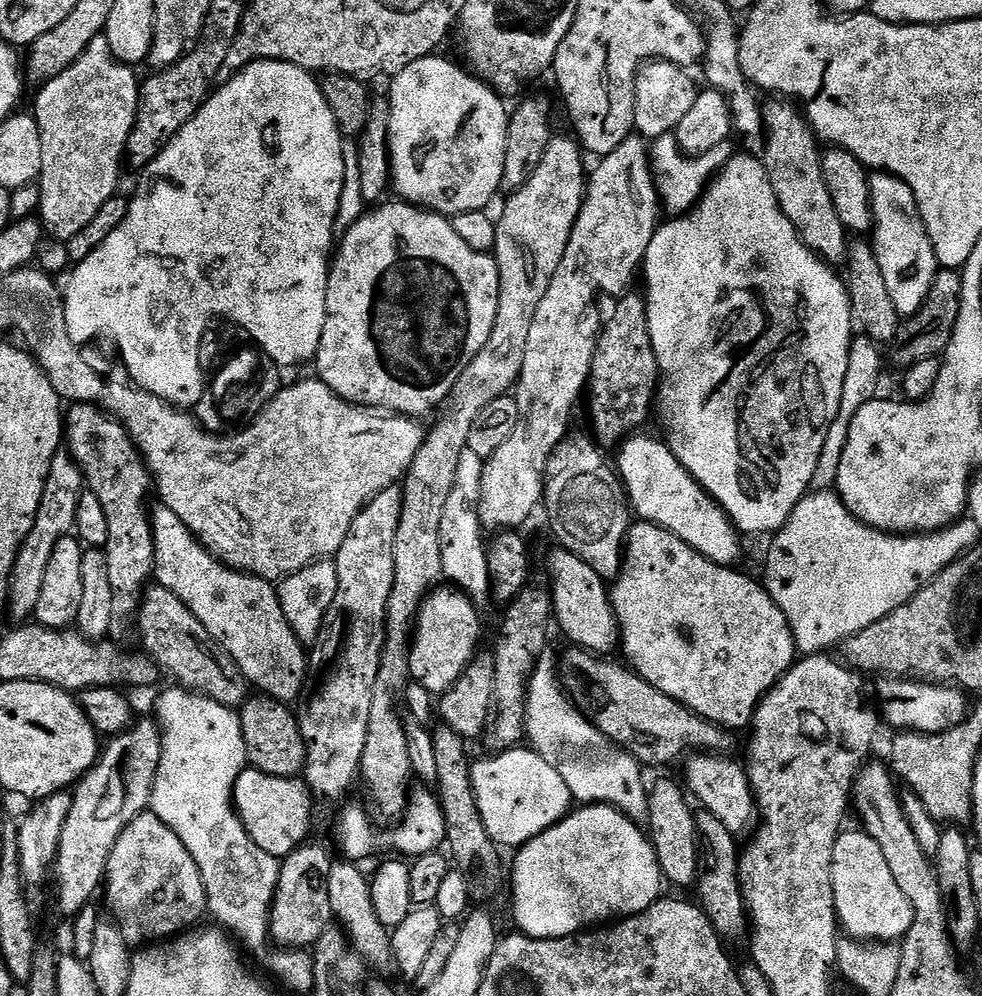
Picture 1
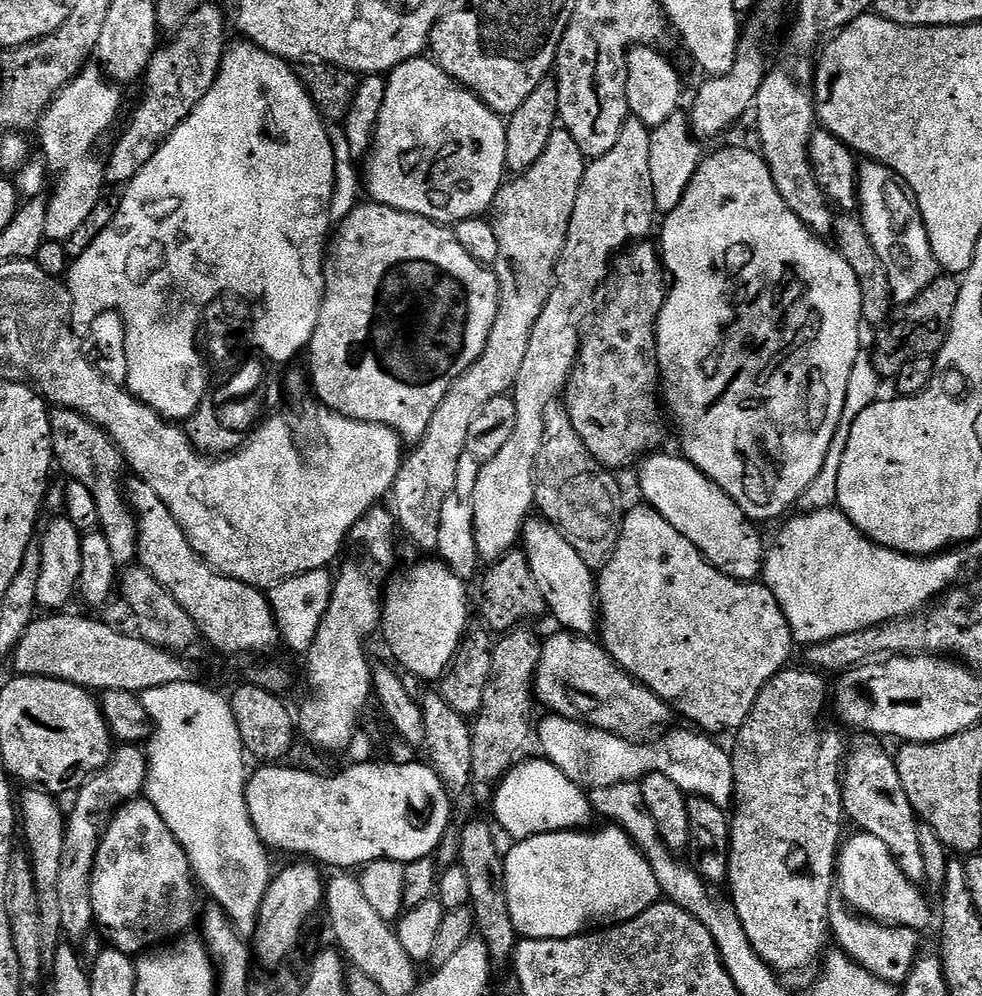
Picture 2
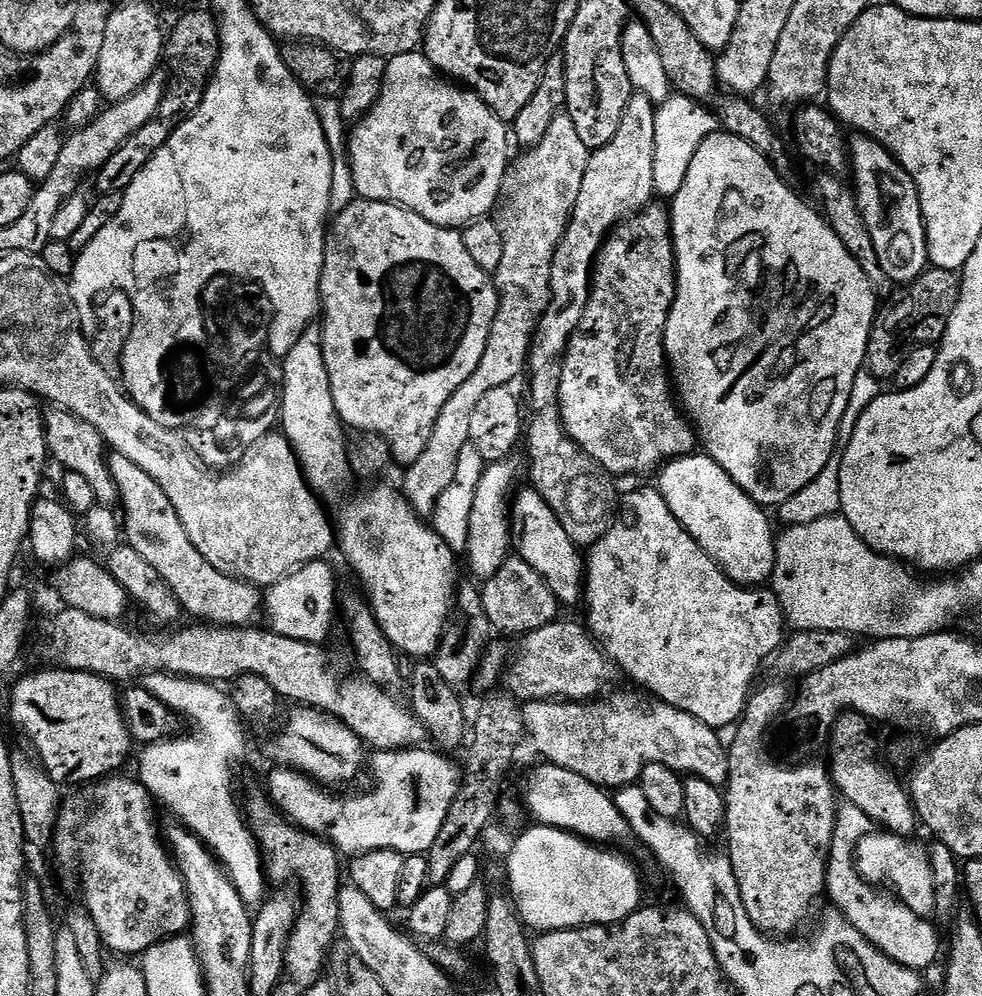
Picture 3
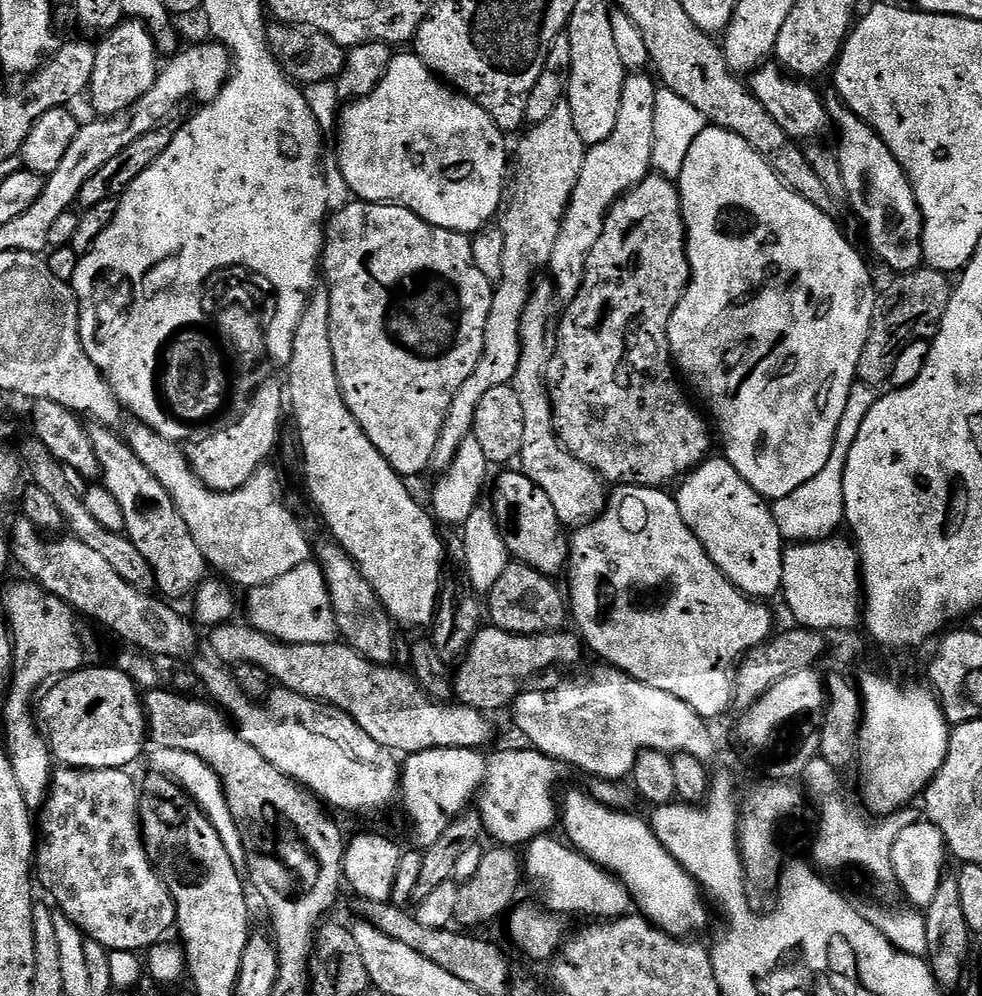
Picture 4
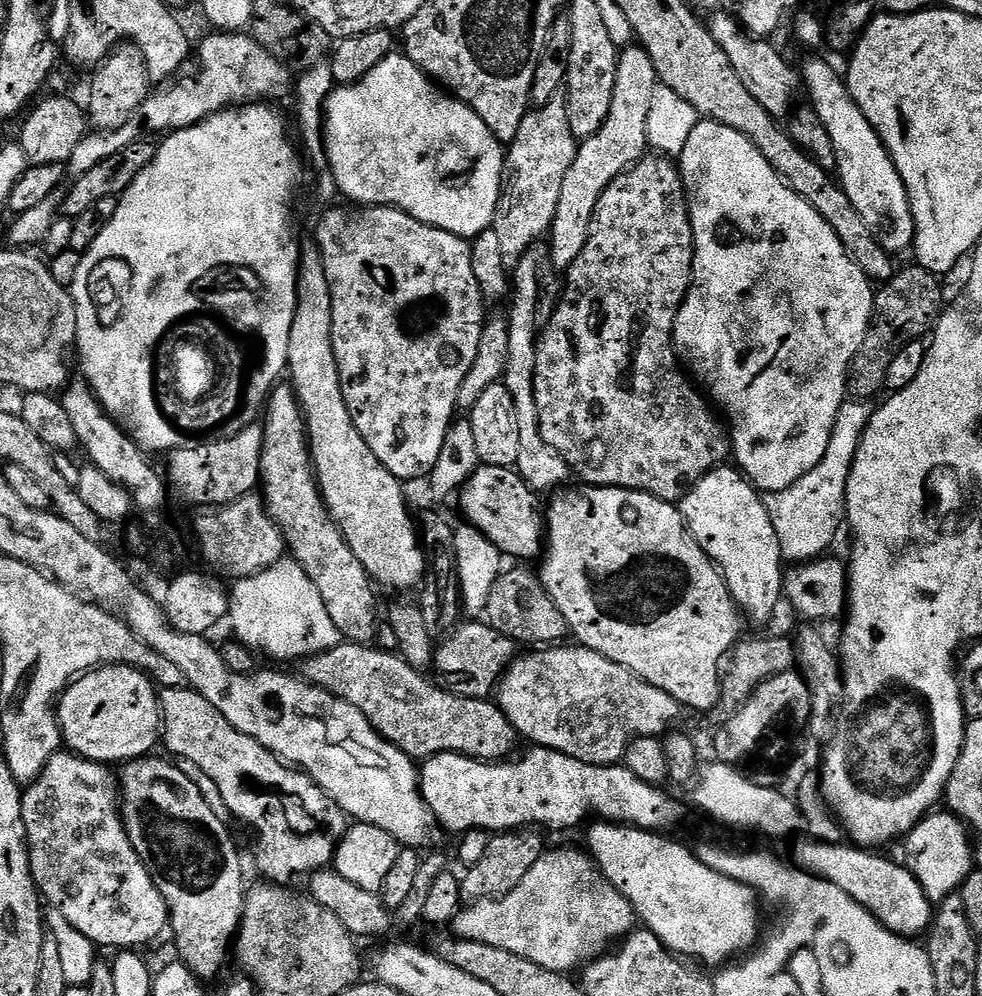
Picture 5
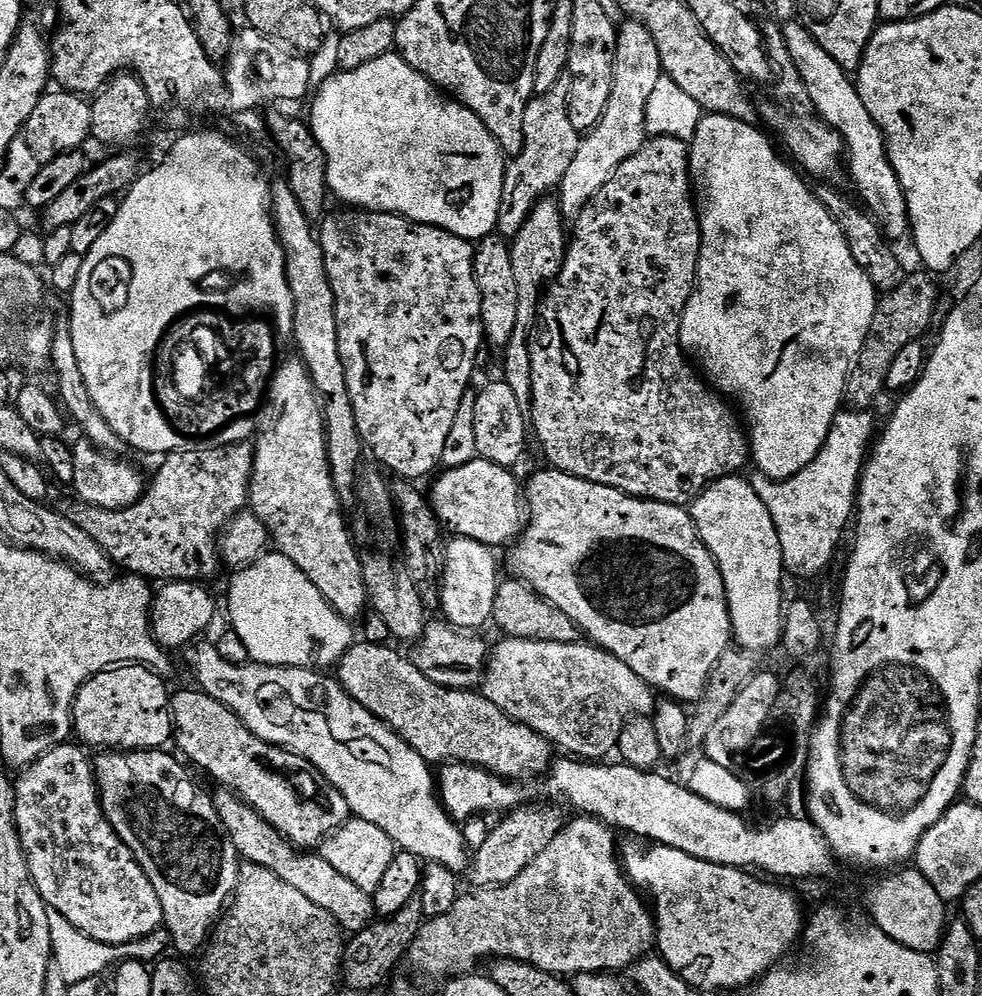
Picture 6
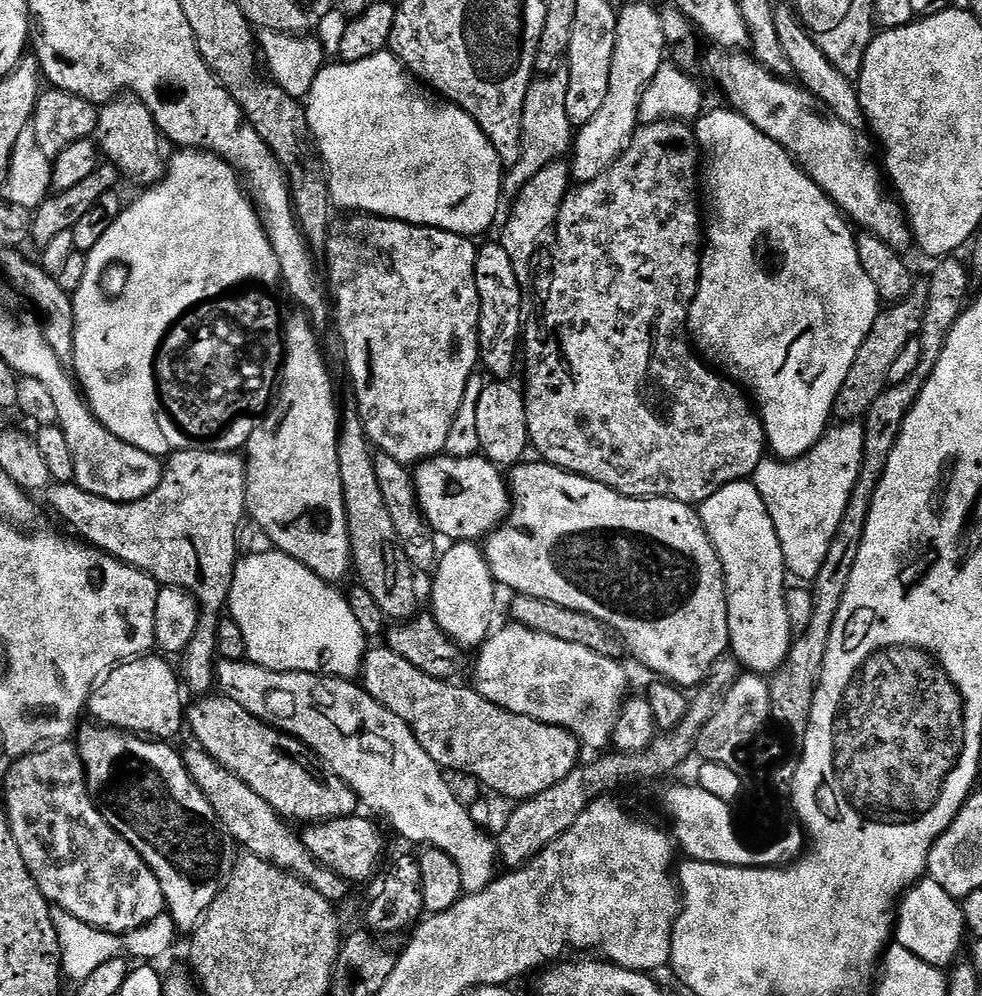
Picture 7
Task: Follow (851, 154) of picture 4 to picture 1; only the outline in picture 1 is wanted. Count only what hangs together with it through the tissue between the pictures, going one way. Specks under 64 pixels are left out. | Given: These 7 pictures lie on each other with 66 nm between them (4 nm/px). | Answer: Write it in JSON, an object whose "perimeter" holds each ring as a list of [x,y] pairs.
{"perimeter":[[[876,172],[869,179],[868,185],[872,203],[870,243],[878,258],[878,266],[882,266],[882,275],[890,299],[894,301],[894,310],[898,310],[902,318],[907,318],[918,314],[941,267],[936,261],[936,251],[930,242],[924,220],[920,217],[920,207],[916,204],[910,186],[887,172]]]}

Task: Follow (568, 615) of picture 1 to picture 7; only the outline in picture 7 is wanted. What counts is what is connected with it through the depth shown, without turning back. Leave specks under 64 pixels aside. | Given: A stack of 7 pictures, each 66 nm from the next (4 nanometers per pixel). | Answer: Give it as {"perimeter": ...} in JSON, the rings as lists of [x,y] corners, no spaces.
{"perimeter":[[[443,454],[432,457],[431,460],[424,461],[423,464],[415,465],[414,468],[414,485],[416,487],[416,497],[420,503],[420,509],[422,514],[426,518],[426,522],[431,526],[433,533],[437,537],[443,538],[445,536],[448,542],[480,542],[487,537],[488,533],[494,529],[499,528],[504,522],[504,517],[507,516],[510,507],[510,484],[504,476],[499,467],[493,464],[491,460],[487,460],[483,454],[477,454],[474,456],[445,456]]]}

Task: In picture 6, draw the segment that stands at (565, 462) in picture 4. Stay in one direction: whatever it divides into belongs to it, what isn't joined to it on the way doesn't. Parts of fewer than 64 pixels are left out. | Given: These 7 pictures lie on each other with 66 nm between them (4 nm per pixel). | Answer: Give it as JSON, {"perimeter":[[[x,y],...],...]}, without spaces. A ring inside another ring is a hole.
{"perimeter":[[[559,199],[539,200],[522,228],[518,230],[518,234],[511,237],[510,240],[512,261],[514,262],[514,286],[518,286],[518,323],[514,325],[514,334],[510,334],[510,342],[502,350],[502,356],[504,356],[502,380],[503,383],[510,386],[510,390],[514,390],[518,402],[525,410],[532,407],[532,367],[530,366],[532,345],[530,341],[538,324],[538,313],[542,307],[542,297],[545,295],[546,285],[555,281],[556,275],[564,264],[565,220],[566,218],[560,213]],[[544,283],[546,283],[545,288]],[[540,295],[542,295],[541,300]]]}

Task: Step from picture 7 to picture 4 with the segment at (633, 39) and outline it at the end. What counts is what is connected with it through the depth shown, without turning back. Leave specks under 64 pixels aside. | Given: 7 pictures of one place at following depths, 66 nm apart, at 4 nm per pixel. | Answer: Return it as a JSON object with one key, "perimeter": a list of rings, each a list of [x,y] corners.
{"perimeter":[[[643,71],[625,75],[622,86],[622,102],[618,106],[618,122],[614,122],[614,130],[606,142],[598,142],[591,145],[584,153],[582,162],[582,174],[578,174],[578,182],[574,186],[574,192],[568,202],[568,209],[562,218],[562,226],[558,230],[558,238],[554,241],[554,250],[550,254],[546,268],[550,273],[550,279],[556,289],[557,297],[561,301],[573,300],[578,294],[580,283],[584,280],[584,264],[588,261],[588,255],[594,250],[594,242],[602,234],[604,219],[608,217],[608,211],[612,209],[615,200],[619,200],[634,186],[638,186],[653,171],[652,151],[654,150],[654,102],[658,84],[651,75]]]}

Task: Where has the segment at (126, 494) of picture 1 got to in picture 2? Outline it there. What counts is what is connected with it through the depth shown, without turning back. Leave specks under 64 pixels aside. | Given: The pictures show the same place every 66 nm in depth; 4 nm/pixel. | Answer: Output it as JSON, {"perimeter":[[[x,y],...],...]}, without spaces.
{"perimeter":[[[53,407],[51,414],[52,455],[59,471],[61,468],[65,477],[82,482],[82,486],[94,494],[95,517],[99,529],[110,542],[110,554],[114,554],[114,562],[118,566],[131,565],[137,559],[140,538],[136,515],[132,513],[132,506],[126,499],[124,455],[104,429],[92,420],[87,420],[80,412]]]}

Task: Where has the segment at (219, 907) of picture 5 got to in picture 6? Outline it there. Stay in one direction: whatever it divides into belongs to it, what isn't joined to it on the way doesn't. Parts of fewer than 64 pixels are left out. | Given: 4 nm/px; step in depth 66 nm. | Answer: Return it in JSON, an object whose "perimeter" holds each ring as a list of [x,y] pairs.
{"perimeter":[[[108,750],[97,756],[100,757],[95,757],[94,771],[104,816],[150,878],[164,911],[163,927],[172,935],[173,946],[181,952],[177,953],[184,958],[196,951],[197,955],[209,943],[235,893],[242,863],[230,834],[226,834],[226,826],[222,826],[222,818],[218,818],[211,795],[196,788],[185,765],[168,750]]]}

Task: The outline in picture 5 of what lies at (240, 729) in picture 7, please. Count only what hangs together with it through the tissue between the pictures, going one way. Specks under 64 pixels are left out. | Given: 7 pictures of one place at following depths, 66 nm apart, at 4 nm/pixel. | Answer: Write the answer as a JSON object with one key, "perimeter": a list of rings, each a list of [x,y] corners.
{"perimeter":[[[189,687],[165,688],[159,697],[163,747],[168,747],[173,757],[181,756],[176,758],[189,760],[197,768],[197,773],[210,778],[210,782],[218,786],[220,804],[256,831],[256,864],[265,881],[288,886],[295,876],[307,877],[317,870],[327,869],[333,863],[336,848],[348,831],[350,820],[340,809],[340,804],[334,802],[322,786],[314,783],[307,772],[284,763],[266,750],[266,746],[239,732],[230,722],[226,722],[226,718],[222,718],[218,710],[214,710],[214,706],[210,706],[210,702],[206,702],[206,698],[202,698],[202,694]]]}

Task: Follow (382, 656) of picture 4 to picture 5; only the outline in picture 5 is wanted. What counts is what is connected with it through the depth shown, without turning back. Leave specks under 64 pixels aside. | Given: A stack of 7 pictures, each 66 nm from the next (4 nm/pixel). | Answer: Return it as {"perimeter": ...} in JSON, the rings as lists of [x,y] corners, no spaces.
{"perimeter":[[[280,386],[269,396],[272,397],[267,397],[266,415],[262,420],[264,445],[260,463],[264,507],[283,531],[291,559],[302,565],[310,582],[318,586],[318,594],[322,594],[322,602],[326,602],[326,612],[338,626],[341,637],[353,644],[371,645],[376,636],[376,619],[382,616],[376,609],[374,581],[362,562],[354,558],[354,550],[350,550],[324,504],[312,466],[304,412],[295,391]]]}

